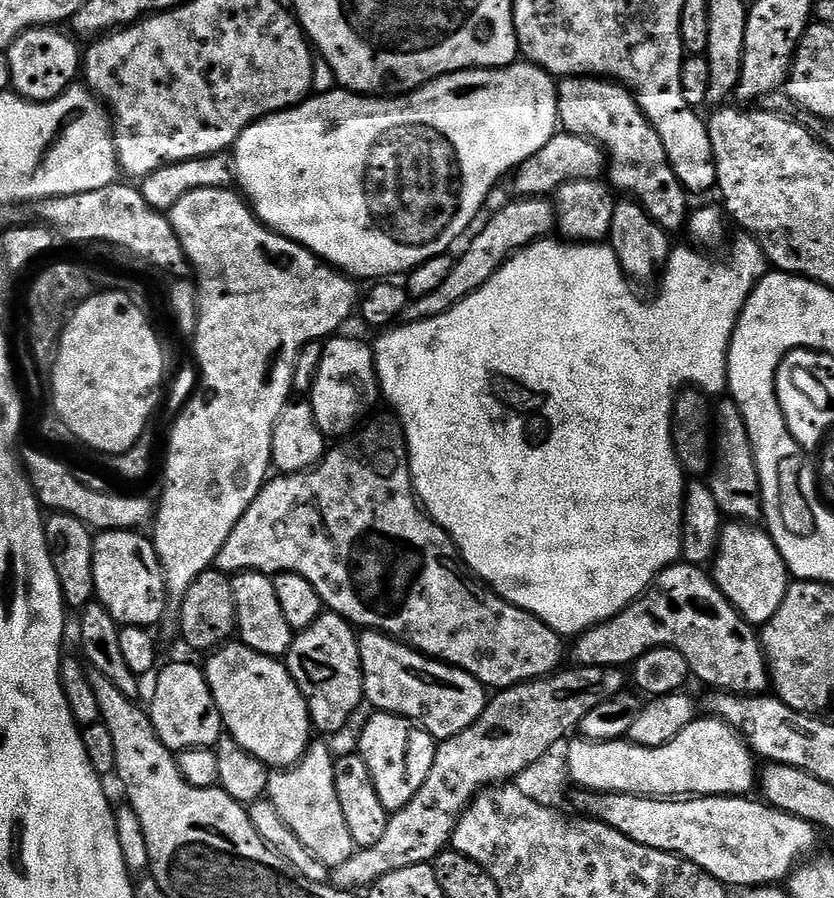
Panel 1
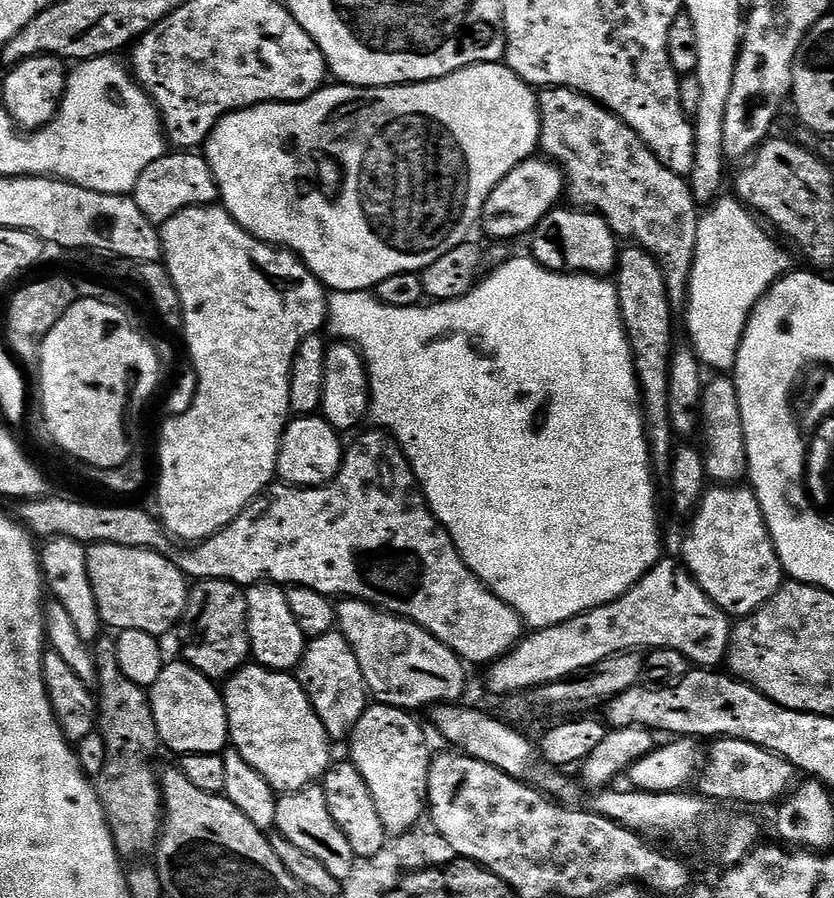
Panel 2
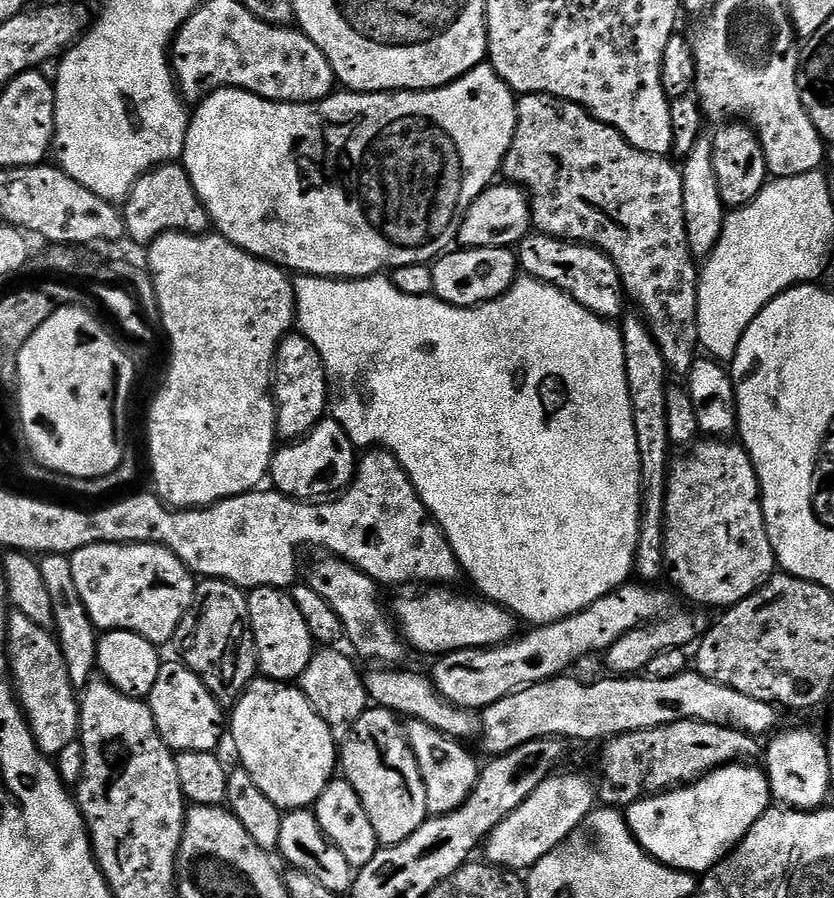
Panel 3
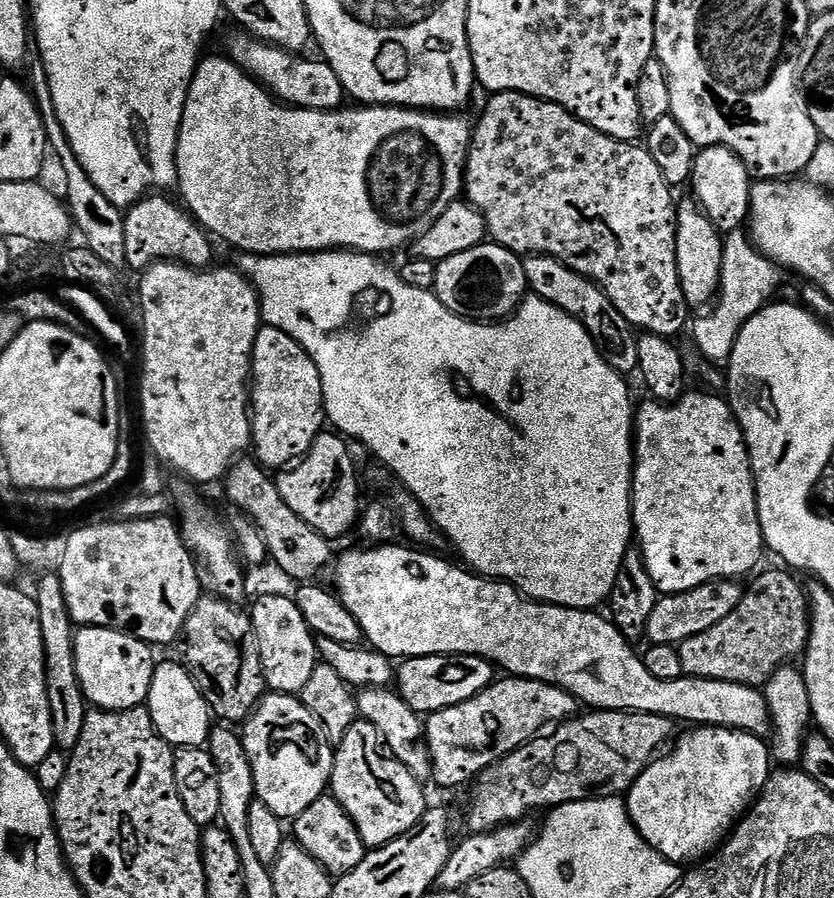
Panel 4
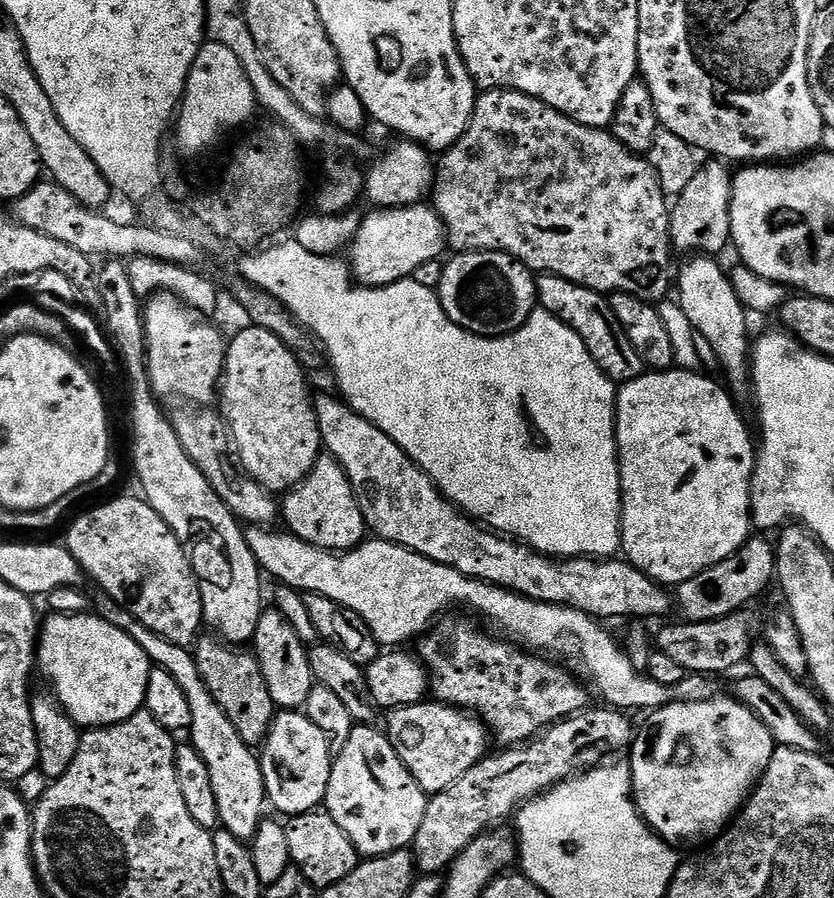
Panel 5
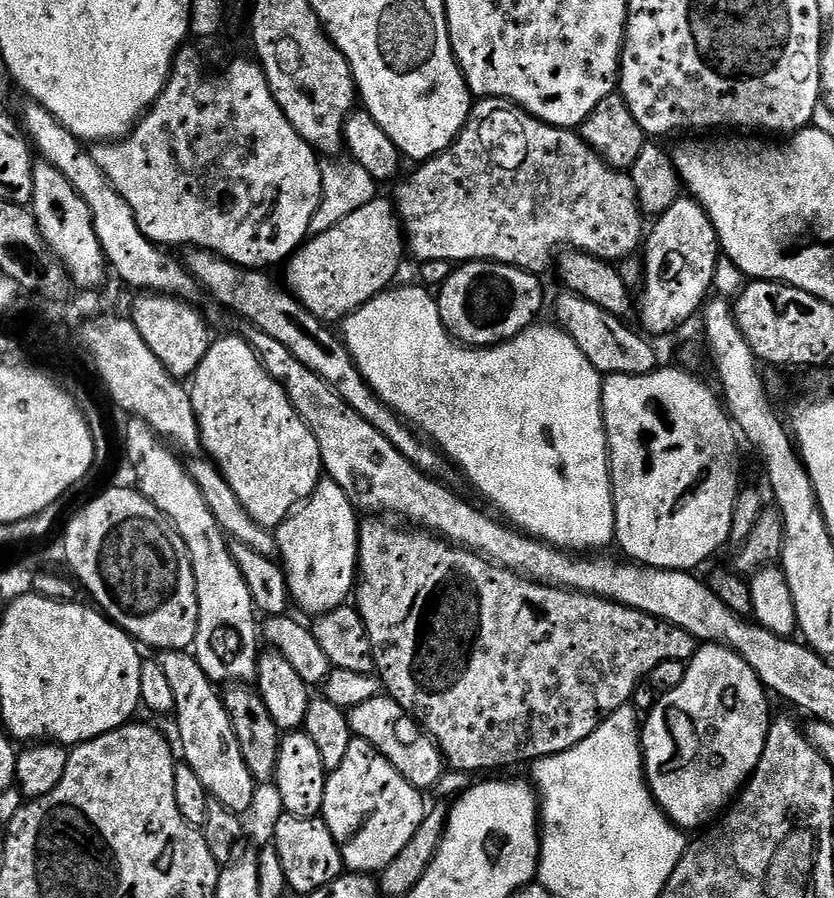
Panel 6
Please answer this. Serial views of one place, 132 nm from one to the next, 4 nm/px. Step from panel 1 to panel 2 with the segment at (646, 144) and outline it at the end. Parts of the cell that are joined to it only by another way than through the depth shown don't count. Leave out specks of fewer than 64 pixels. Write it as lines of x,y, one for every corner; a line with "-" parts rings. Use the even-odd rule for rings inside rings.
546,88
539,93
538,99
540,101
539,151
543,153
547,159
551,160
553,164
558,164
562,171
564,171
567,199
572,199
573,201
569,201
571,201
577,209
599,212
604,220
607,221
608,225
616,231
617,237
619,237
621,241
631,242
637,248
645,248
662,266
664,277
666,278
666,286
668,287
668,299
672,301
673,305
683,305
688,299
688,283
692,277
694,250
698,242
698,222
701,217
696,199
692,193
691,183
689,183
685,177
674,174
674,170
670,170
666,167
666,165
644,145
642,138
635,130
630,126
626,126
626,122
622,122
619,116
615,116
610,109
602,107
597,100
592,100
589,96
583,96
582,93
575,92
572,88

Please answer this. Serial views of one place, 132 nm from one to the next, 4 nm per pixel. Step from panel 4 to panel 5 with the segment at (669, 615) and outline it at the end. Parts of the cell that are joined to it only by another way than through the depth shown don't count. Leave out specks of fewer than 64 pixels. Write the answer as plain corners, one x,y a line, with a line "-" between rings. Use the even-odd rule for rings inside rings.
750,538
741,548
731,556
729,560
718,562
714,566
710,566
704,572
700,572
694,578
690,578
686,582
682,582
675,589
674,600
678,605
678,612
680,612
685,621
690,624
697,624
698,622
710,622
711,620
721,620
730,614
747,609
748,603
751,602
755,596
760,596
768,588
768,583
773,583
776,574
776,550
773,541
756,540

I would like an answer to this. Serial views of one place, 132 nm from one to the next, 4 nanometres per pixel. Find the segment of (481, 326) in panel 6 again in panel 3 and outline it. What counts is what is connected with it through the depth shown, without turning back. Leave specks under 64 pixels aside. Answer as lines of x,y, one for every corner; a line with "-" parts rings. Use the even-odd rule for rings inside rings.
465,248
449,250
431,265
434,295
455,308
477,308
505,296
518,279
518,256
512,248

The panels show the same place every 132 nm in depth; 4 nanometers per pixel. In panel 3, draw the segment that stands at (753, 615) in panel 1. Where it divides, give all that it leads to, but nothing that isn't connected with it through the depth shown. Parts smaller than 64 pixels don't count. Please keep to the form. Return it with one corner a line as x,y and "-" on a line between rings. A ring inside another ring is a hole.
724,438
701,439
691,445
692,456
684,456
669,467
664,515
667,579
676,583
677,590
686,599
696,603
693,605
719,610
727,610
742,602
742,598
754,594
778,568
760,505
760,480
756,477
752,459
739,443
728,443
732,442

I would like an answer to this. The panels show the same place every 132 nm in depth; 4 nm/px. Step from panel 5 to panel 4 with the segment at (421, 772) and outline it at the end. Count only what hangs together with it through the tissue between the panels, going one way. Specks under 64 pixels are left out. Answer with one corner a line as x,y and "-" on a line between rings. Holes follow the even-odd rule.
519,678
503,679
497,679
489,688
482,690
482,694
427,717
424,739
428,742
432,780
435,783
444,788
467,785
525,742
541,735
549,726
577,715
577,700
557,684

